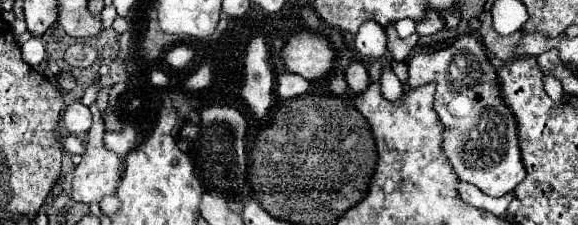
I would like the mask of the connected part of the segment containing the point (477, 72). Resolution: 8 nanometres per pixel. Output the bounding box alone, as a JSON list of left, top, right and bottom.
[409,34,525,196]

